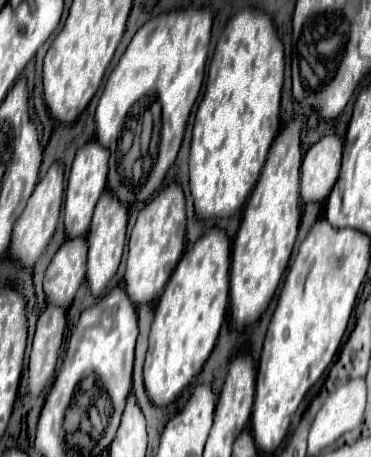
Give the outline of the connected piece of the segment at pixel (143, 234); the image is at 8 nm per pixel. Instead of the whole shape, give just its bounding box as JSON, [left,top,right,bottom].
[126,182,186,304]

